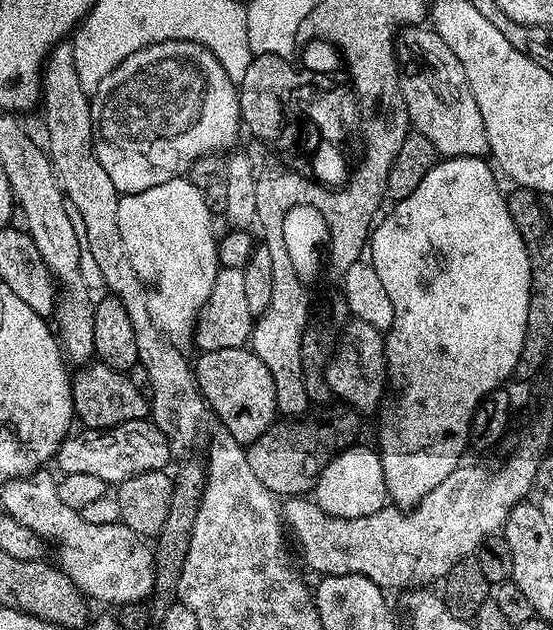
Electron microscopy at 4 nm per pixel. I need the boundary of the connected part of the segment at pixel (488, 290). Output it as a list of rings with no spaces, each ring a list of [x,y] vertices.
[[[443,158],[436,161],[435,167],[425,176],[425,180],[421,180],[421,184],[417,184],[417,188],[413,188],[413,192],[409,192],[409,196],[405,196],[405,200],[394,203],[390,208],[391,211],[387,215],[384,213],[378,219],[377,225],[371,231],[369,239],[369,261],[371,266],[377,272],[377,276],[381,279],[381,284],[385,287],[385,292],[389,292],[389,300],[393,300],[393,324],[390,330],[386,331],[385,341],[387,343],[387,372],[390,381],[399,389],[399,407],[392,414],[387,414],[383,418],[383,423],[379,426],[379,443],[377,449],[380,453],[379,459],[385,468],[385,488],[387,489],[387,497],[396,507],[410,508],[418,504],[425,496],[429,496],[429,492],[433,492],[433,488],[437,488],[437,484],[441,484],[451,475],[454,470],[458,470],[464,461],[463,453],[469,450],[471,441],[471,421],[475,415],[475,410],[479,407],[479,401],[489,392],[500,389],[504,385],[503,382],[508,377],[514,375],[519,357],[521,356],[521,348],[525,344],[525,328],[529,320],[529,300],[531,299],[531,265],[529,264],[529,252],[525,248],[525,240],[521,236],[521,232],[517,232],[517,228],[513,224],[513,216],[509,216],[509,208],[507,207],[507,194],[505,190],[499,187],[499,182],[495,179],[496,171],[490,165],[486,166],[483,158]]]

